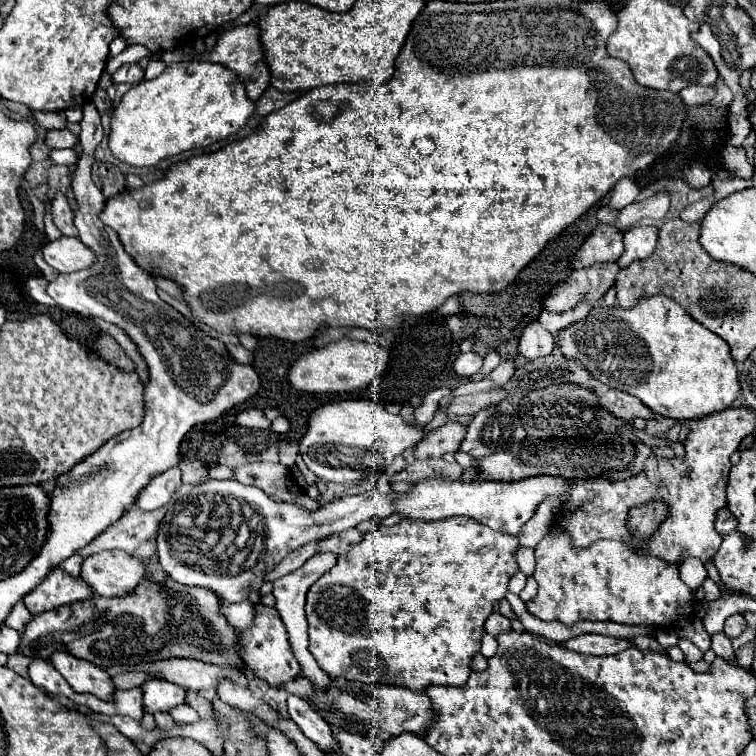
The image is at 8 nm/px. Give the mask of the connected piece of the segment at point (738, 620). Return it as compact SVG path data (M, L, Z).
M736 613L736 615L728 617L728 619L726 619L726 623L724 623L724 635L726 635L728 639L738 637L744 629L746 629L746 619L744 619L740 613Z

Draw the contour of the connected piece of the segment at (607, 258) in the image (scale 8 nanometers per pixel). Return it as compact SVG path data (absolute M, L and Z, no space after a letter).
M600 225L572 257L572 269L590 267L594 263L616 263L622 253L622 233L610 225Z

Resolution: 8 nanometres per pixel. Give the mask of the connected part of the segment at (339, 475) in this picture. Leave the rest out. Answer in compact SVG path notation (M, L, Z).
M342 399L326 403L324 407L316 409L310 417L308 423L308 431L302 437L302 445L300 445L300 455L304 459L304 463L308 465L308 469L312 473L316 473L324 483L342 483L342 485L354 485L362 479L372 477L376 471L390 467L392 459L396 455L400 455L402 451L406 451L408 447L414 447L420 439L424 439L426 427L418 425L418 423L408 423L404 421L400 415L392 415L384 409L382 403L368 399Z

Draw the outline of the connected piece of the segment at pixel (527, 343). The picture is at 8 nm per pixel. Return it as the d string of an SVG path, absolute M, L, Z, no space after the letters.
M532 321L522 331L518 351L526 359L538 359L538 357L550 355L554 349L554 343L556 343L554 335L548 329L544 329L538 321Z

